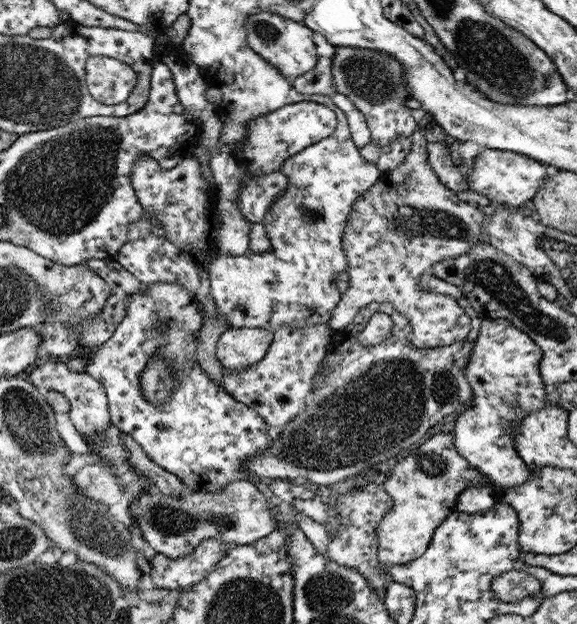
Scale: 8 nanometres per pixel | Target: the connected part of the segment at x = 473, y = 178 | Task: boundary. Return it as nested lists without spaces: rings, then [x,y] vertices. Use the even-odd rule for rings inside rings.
[[[485,149],[472,163],[474,170],[465,176],[468,178],[468,187],[476,193],[484,195],[495,205],[507,207],[524,207],[528,201],[540,192],[544,179],[547,177],[542,162],[528,158],[526,155],[516,154],[512,151]]]

